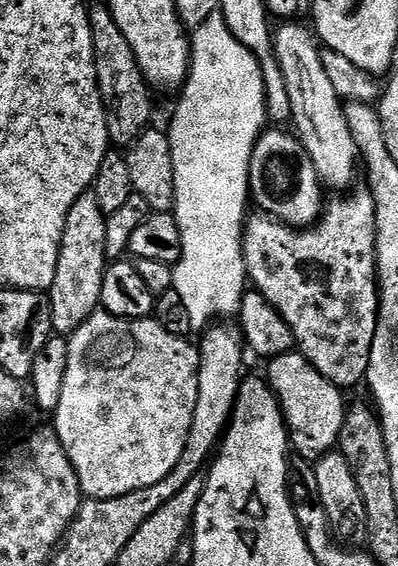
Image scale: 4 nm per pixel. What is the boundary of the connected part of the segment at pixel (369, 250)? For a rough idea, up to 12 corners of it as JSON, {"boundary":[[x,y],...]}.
{"boundary":[[371,189],[311,227],[256,211],[251,284],[326,379],[365,380],[380,317]]}

